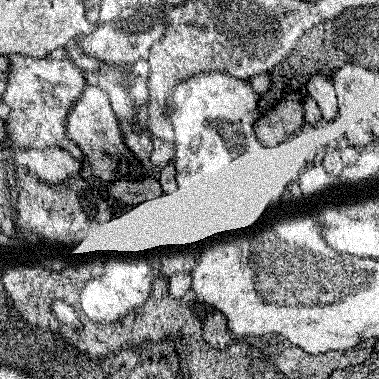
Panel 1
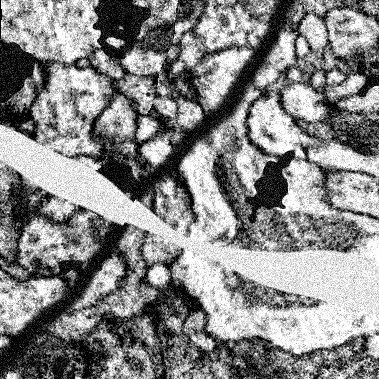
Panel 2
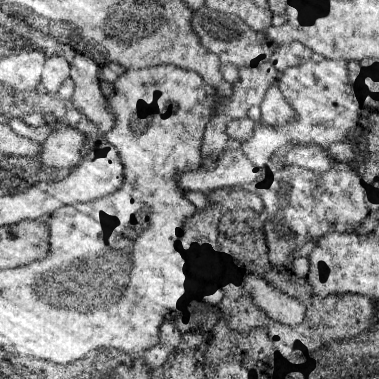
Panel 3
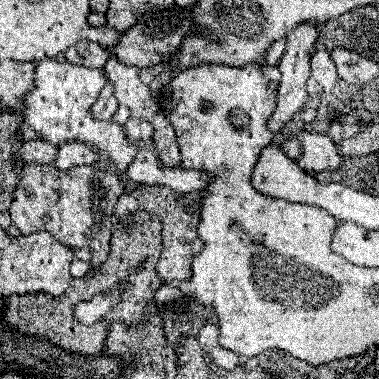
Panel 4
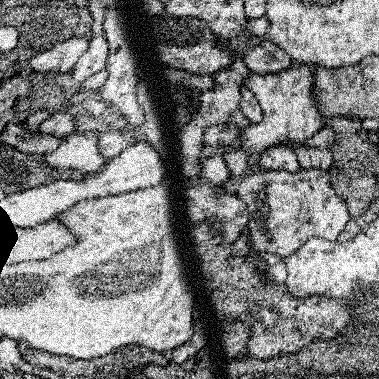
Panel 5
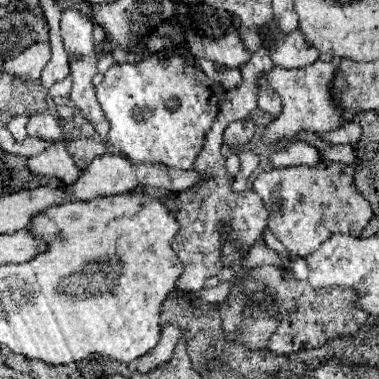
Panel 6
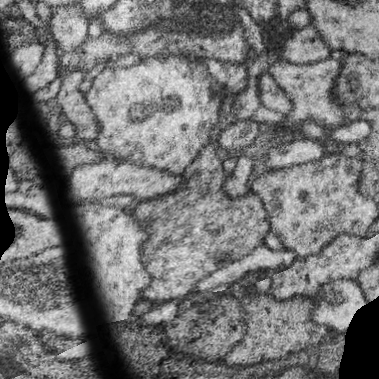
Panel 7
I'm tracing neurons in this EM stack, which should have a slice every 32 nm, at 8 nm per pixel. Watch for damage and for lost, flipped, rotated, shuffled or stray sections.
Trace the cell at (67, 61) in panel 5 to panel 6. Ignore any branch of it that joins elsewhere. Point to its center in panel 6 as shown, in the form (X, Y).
(29, 64)

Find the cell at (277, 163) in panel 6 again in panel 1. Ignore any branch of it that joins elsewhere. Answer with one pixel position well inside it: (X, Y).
(46, 166)

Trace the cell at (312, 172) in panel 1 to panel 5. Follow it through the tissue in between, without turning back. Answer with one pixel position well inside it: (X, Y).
(77, 153)

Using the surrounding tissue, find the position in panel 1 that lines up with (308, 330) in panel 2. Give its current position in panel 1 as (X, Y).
(323, 330)

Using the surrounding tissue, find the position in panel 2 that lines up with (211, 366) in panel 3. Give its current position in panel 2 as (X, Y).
(155, 353)

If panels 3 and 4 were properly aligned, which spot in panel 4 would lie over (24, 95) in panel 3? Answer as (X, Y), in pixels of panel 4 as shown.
(354, 95)

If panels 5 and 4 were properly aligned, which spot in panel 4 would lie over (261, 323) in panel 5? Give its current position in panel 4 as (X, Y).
(94, 318)

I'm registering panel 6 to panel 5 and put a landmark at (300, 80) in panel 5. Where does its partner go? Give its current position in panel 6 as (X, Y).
(326, 75)

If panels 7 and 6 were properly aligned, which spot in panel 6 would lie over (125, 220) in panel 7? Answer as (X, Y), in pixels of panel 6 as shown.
(152, 210)

